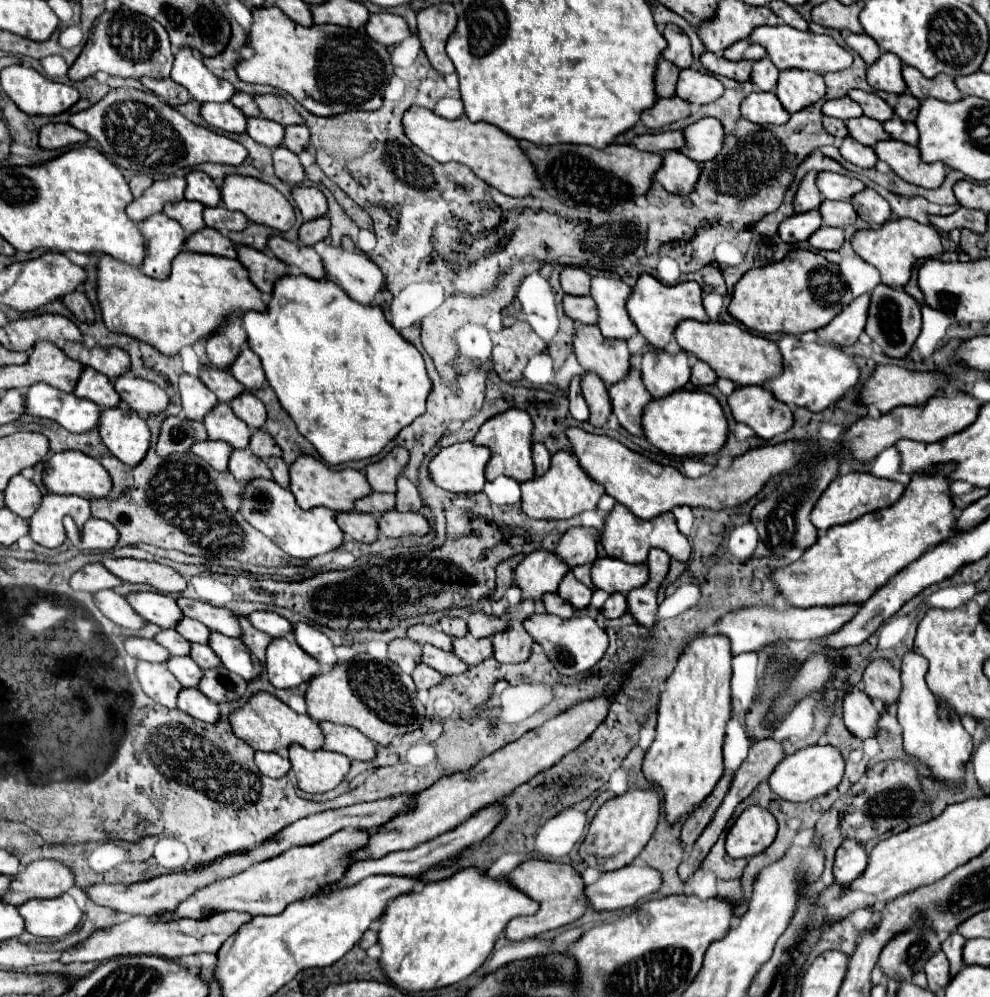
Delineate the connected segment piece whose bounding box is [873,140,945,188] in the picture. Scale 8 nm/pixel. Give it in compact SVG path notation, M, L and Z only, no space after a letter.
M885 140L873 146L879 160L887 162L891 170L909 184L921 188L939 188L945 180L945 166L939 162L925 164L917 146L905 144L901 140Z

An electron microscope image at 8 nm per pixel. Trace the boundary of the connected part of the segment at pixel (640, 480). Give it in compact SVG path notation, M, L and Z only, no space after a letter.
M567 428L565 436L571 442L571 452L577 456L579 466L589 474L589 478L603 484L609 496L613 496L617 502L621 502L625 508L629 508L641 520L651 520L653 516L659 516L659 514L669 512L675 506L683 506L683 504L705 506L705 508L713 508L713 510L739 506L739 504L747 502L749 498L753 498L757 492L761 492L761 488L765 486L765 482L769 478L785 474L801 462L801 458L793 454L793 446L801 444L805 448L805 452L809 448L815 448L813 442L781 442L775 446L755 448L755 450L749 450L747 454L743 454L743 456L749 456L749 466L745 464L747 458L737 456L729 468L715 466L709 474L693 480L693 478L683 476L673 466L661 466L641 454L631 452L629 448L625 448L623 444L619 444L613 438L589 434L583 428Z

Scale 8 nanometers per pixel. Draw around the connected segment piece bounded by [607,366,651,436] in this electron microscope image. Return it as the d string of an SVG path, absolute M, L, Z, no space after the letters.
M631 366L631 372L625 380L607 386L611 412L617 416L619 424L633 436L643 436L641 428L641 414L647 402L651 402L649 392L641 382L641 374L637 368Z

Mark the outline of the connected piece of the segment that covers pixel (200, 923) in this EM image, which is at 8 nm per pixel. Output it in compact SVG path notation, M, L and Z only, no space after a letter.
M221 912L209 916L205 920L153 920L147 916L131 916L127 922L115 926L113 930L97 930L85 942L77 944L73 952L67 952L61 962L103 962L119 956L131 954L155 954L165 958L181 958L187 954L199 952L219 952L221 944L237 932L245 920L251 920L253 914L239 914L239 912Z

